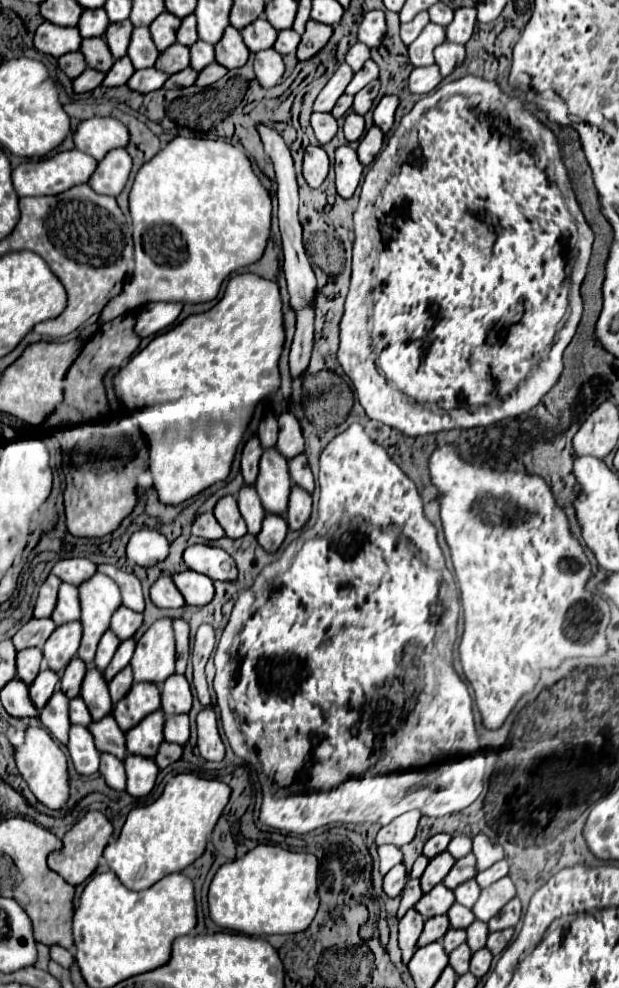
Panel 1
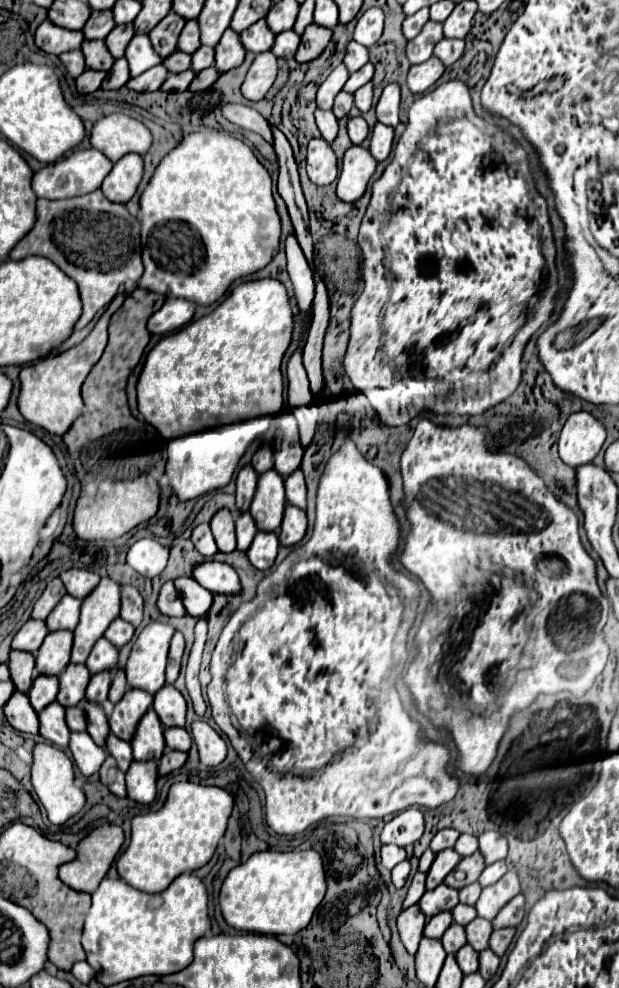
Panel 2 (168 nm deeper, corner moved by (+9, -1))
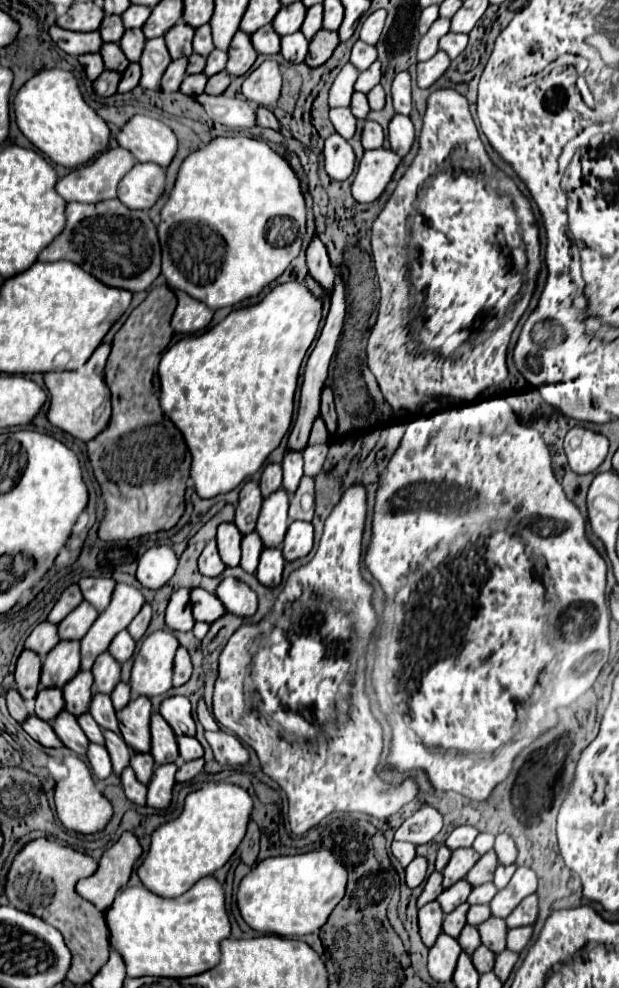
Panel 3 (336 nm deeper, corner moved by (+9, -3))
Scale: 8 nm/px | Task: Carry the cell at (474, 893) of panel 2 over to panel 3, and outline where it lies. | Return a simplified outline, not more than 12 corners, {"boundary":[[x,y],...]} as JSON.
{"boundary":[[493,883],[473,887],[467,903],[489,903],[497,893]]}

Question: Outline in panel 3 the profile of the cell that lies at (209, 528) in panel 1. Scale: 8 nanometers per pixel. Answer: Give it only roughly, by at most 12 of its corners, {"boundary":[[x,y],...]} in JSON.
{"boundary":[[209,541],[199,557],[199,571],[205,577],[219,577],[225,563]]}

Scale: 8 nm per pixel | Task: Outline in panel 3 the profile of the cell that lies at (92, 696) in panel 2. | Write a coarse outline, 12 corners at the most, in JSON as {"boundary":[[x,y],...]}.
{"boundary":[[95,693],[89,713],[103,729],[119,733],[107,695]]}

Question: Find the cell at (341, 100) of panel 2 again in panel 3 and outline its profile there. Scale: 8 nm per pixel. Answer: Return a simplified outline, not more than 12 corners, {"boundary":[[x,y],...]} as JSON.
{"boundary":[[355,93],[351,111],[355,117],[369,115],[369,101],[365,93]]}

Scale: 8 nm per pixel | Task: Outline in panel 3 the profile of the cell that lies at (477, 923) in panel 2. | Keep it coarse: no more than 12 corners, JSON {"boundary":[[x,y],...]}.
{"boundary":[[487,919],[481,927],[481,941],[495,953],[505,951],[503,919]]}

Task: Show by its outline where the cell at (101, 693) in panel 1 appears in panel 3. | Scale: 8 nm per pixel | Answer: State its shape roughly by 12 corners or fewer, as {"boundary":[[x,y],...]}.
{"boundary":[[105,731],[115,775],[129,767],[131,749],[123,737]]}

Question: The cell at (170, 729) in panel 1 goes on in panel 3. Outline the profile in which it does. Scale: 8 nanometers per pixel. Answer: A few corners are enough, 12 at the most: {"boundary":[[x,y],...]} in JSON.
{"boundary":[[183,735],[179,753],[183,761],[203,757],[203,747],[195,737]]}

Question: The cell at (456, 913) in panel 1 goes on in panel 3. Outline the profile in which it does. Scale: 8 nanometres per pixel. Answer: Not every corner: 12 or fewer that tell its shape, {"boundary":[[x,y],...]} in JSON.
{"boundary":[[473,905],[467,915],[469,925],[481,925],[491,917],[489,905]]}

